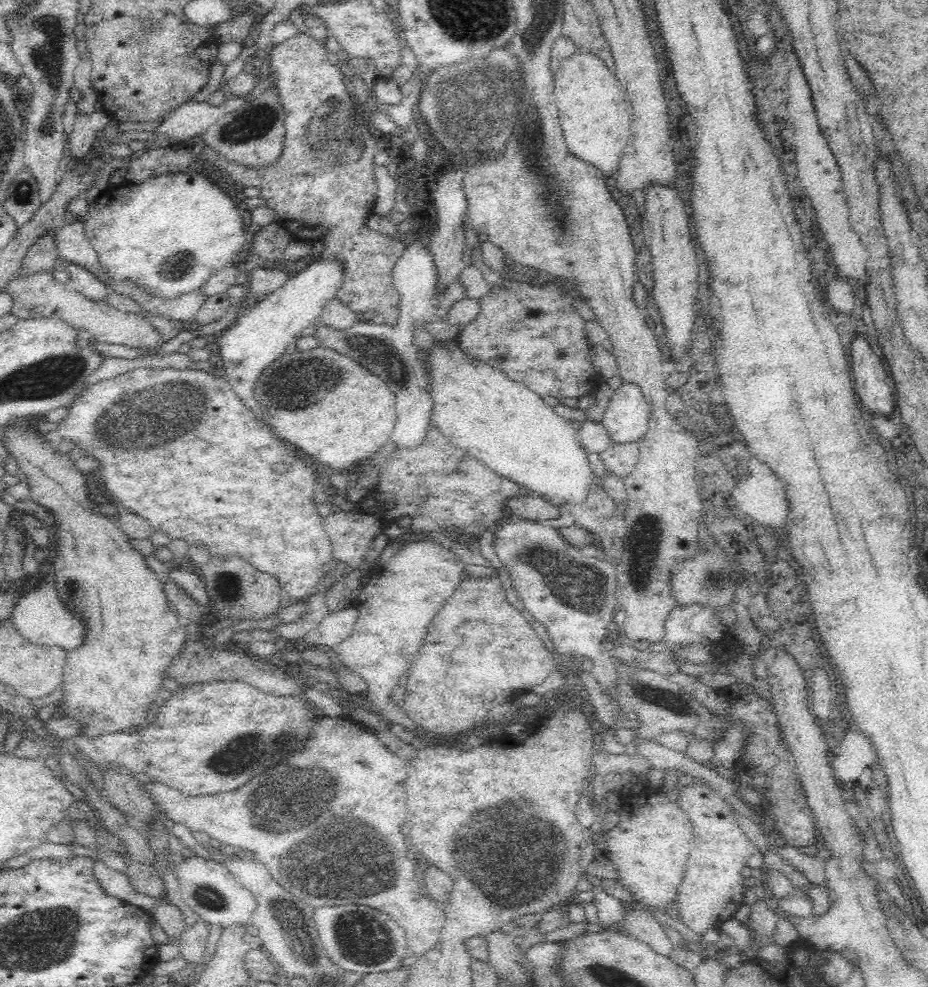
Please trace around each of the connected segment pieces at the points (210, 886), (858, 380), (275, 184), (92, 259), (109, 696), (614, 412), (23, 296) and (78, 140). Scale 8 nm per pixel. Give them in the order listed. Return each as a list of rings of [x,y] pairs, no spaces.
[[[192,854],[184,862],[175,865],[175,875],[179,880],[182,899],[200,919],[208,926],[244,926],[251,920],[258,901],[251,892],[244,888],[236,877],[229,871],[228,863],[221,863],[216,859],[206,859],[201,855]]]
[[[860,332],[853,336],[850,350],[852,362],[849,368],[858,401],[870,413],[877,412],[889,417],[894,410],[892,386],[888,384],[888,376],[880,358]]]
[[[305,32],[298,33],[296,36],[290,36],[288,40],[282,40],[282,42],[278,42],[278,44],[273,44],[270,52],[268,53],[266,61],[268,63],[269,70],[268,89],[274,89],[274,91],[280,95],[280,105],[282,105],[282,108],[284,108],[285,136],[282,155],[273,164],[259,168],[246,167],[237,163],[235,164],[234,162],[225,161],[208,146],[205,146],[202,149],[198,158],[202,161],[210,162],[212,165],[218,167],[222,173],[232,177],[232,180],[238,183],[238,185],[242,185],[243,187],[252,186],[258,188],[260,190],[259,198],[264,200],[264,204],[262,206],[266,206],[267,208],[274,210],[274,213],[277,217],[276,222],[280,223],[280,225],[287,229],[289,233],[292,233],[292,239],[312,241],[312,244],[315,241],[322,242],[323,251],[320,254],[320,259],[336,259],[336,261],[340,261],[340,265],[343,267],[343,284],[340,288],[340,291],[335,294],[334,299],[342,301],[342,303],[346,304],[346,306],[348,306],[352,312],[365,313],[368,312],[368,310],[373,310],[385,318],[385,323],[387,325],[396,324],[400,314],[401,299],[392,273],[393,268],[396,265],[396,261],[400,258],[402,252],[404,252],[404,244],[402,244],[402,242],[398,242],[395,237],[388,238],[388,235],[383,235],[382,233],[371,229],[365,223],[373,214],[373,206],[376,200],[377,183],[375,176],[373,175],[373,170],[376,168],[374,160],[376,152],[378,152],[381,148],[382,138],[373,131],[371,123],[366,124],[366,120],[364,121],[364,124],[352,123],[356,122],[356,118],[358,118],[358,114],[360,113],[360,107],[354,95],[346,90],[344,81],[342,81],[345,70],[338,68],[336,65],[332,65],[332,63],[328,61],[328,57],[326,57],[326,48],[322,47],[322,45],[320,45],[320,43],[318,43],[318,41],[313,39],[310,35],[307,35]]]
[[[74,222],[73,224],[65,224],[62,228],[55,229],[54,243],[58,256],[83,266],[91,275],[95,275],[102,282],[109,280],[109,276],[105,274],[98,255],[96,254],[92,243],[85,235],[83,224]]]
[[[32,416],[29,419],[14,420],[14,422],[10,423],[10,426],[6,425],[6,428],[4,428],[5,439],[3,442],[14,462],[17,462],[21,474],[25,475],[29,480],[29,499],[53,512],[56,520],[58,520],[58,524],[60,524],[56,530],[52,531],[55,544],[54,551],[52,552],[53,555],[49,560],[49,567],[51,568],[51,571],[55,573],[56,591],[58,591],[60,601],[66,605],[66,608],[70,609],[71,612],[74,612],[79,618],[81,618],[84,627],[86,628],[84,643],[79,648],[68,652],[65,659],[66,665],[62,672],[63,682],[60,686],[64,693],[64,699],[58,703],[62,708],[63,714],[60,717],[70,717],[70,719],[80,721],[82,726],[80,726],[80,730],[78,730],[78,735],[84,735],[84,737],[90,739],[105,734],[125,731],[130,727],[139,728],[140,726],[145,725],[146,719],[148,718],[148,710],[154,707],[153,702],[159,698],[159,692],[164,690],[163,683],[167,678],[166,672],[170,666],[172,666],[174,658],[180,653],[181,647],[188,640],[187,633],[182,627],[183,623],[181,619],[171,610],[168,604],[168,599],[164,592],[162,577],[153,572],[144,563],[144,557],[142,554],[130,545],[128,535],[126,535],[124,531],[121,531],[116,523],[112,523],[108,520],[106,515],[102,515],[92,509],[92,506],[95,506],[95,504],[90,498],[88,498],[85,473],[74,468],[72,460],[68,458],[68,453],[58,454],[54,445],[50,445],[48,441],[44,441],[44,439],[40,437],[40,433],[30,430],[30,424],[36,422],[38,419],[39,417]]]
[[[623,382],[614,391],[601,420],[611,444],[636,442],[649,429],[650,407],[638,385]]]
[[[42,272],[42,274],[34,274],[28,278],[16,278],[8,284],[7,293],[12,297],[12,306],[8,310],[18,318],[18,320],[37,319],[37,318],[56,318],[68,323],[71,327],[80,330],[88,330],[91,332],[97,342],[107,342],[108,344],[123,344],[124,346],[132,346],[132,348],[141,348],[142,350],[154,350],[156,346],[160,346],[164,340],[162,335],[158,333],[154,326],[150,325],[140,313],[122,313],[117,309],[107,306],[103,300],[95,301],[76,291],[71,291],[68,285],[59,284],[52,278],[51,272]]]
[[[76,108],[76,118],[72,129],[72,136],[67,142],[70,147],[70,153],[78,160],[78,163],[84,163],[86,154],[90,152],[92,143],[97,137],[97,131],[105,128],[107,119],[104,114],[82,114],[79,108]]]

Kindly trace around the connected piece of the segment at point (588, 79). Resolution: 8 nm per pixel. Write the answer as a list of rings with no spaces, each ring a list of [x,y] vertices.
[[[578,50],[561,62],[560,68],[553,78],[555,103],[558,106],[558,112],[560,112],[560,124],[564,130],[564,140],[566,140],[568,151],[576,158],[580,158],[588,164],[594,164],[606,176],[617,173],[620,160],[624,155],[624,148],[627,148],[628,145],[631,116],[627,114],[625,96],[613,71],[604,65],[602,60],[596,57],[592,51]]]

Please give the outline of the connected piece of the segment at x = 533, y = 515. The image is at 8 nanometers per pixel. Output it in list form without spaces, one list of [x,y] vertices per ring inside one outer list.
[[[532,494],[506,498],[505,508],[509,515],[525,520],[550,520],[560,516],[560,510],[555,502],[550,502],[548,499],[536,497]]]

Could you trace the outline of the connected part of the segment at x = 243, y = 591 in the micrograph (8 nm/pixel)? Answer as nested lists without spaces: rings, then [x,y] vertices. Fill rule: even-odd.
[[[210,557],[207,563],[199,568],[198,573],[204,581],[209,603],[216,608],[218,616],[236,618],[236,620],[246,618],[246,620],[262,621],[277,616],[286,604],[285,596],[281,596],[278,579],[254,570],[248,561],[244,562],[240,557]]]

